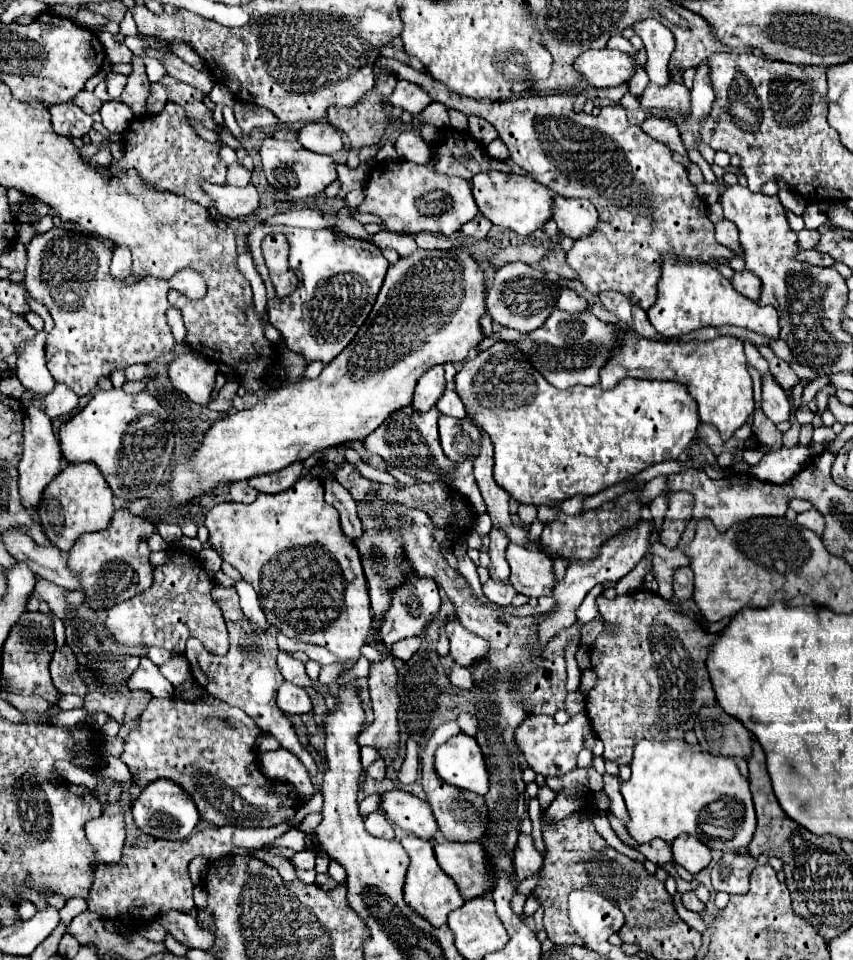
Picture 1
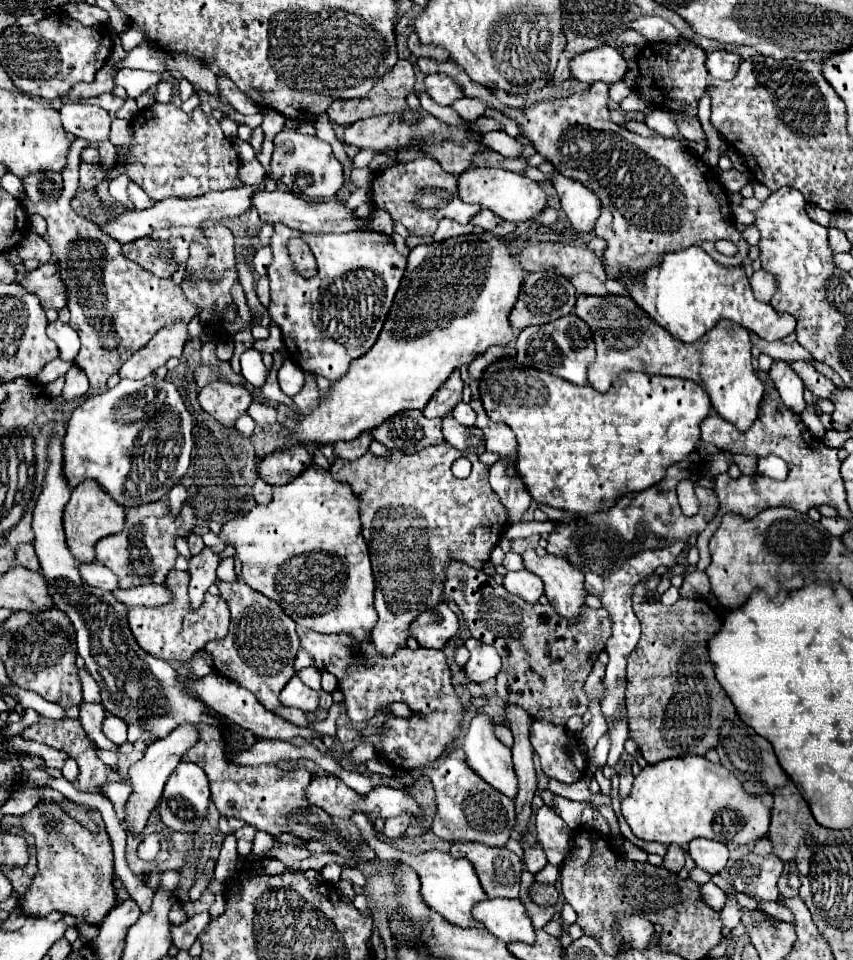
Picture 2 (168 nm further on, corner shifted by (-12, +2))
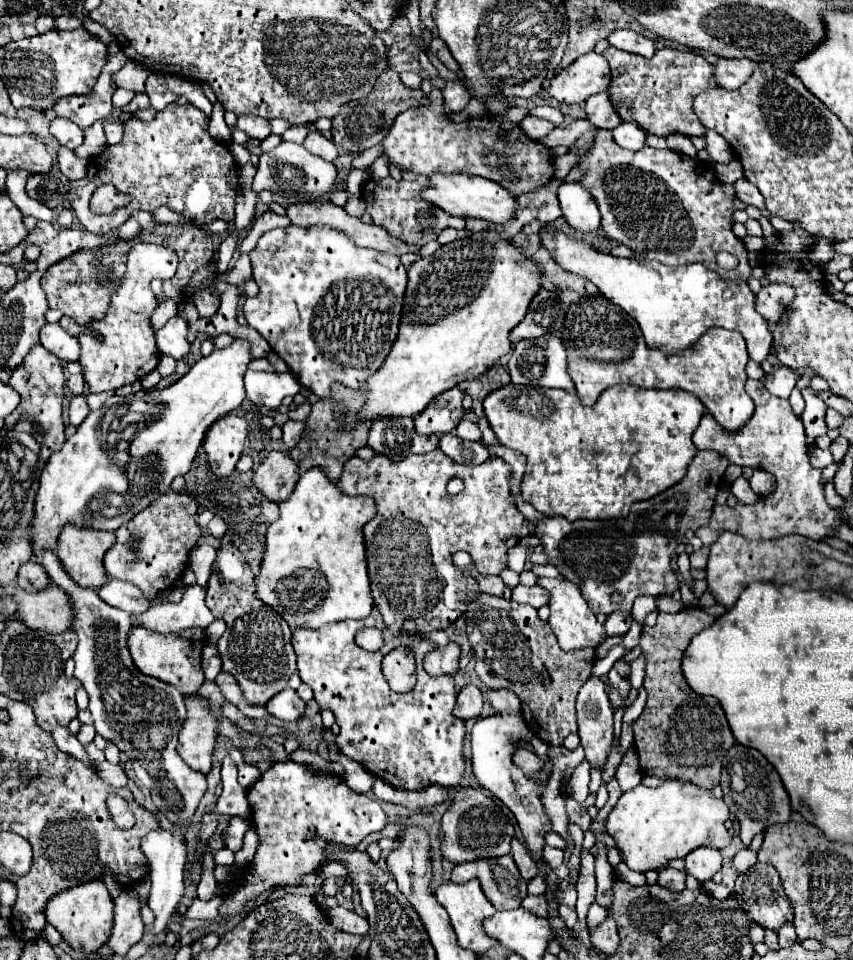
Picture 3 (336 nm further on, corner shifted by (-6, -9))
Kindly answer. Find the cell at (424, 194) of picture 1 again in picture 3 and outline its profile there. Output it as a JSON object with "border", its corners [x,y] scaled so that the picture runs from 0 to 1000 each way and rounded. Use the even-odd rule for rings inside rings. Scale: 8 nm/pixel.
{"border":[[[476,182],[469,189],[462,189],[460,184],[453,186],[434,186],[427,195],[427,209],[429,209],[429,220],[436,226],[436,230],[450,239],[455,239],[457,245],[471,249],[474,253],[485,253],[485,255],[499,255],[502,251],[511,249],[513,243],[523,236],[532,239],[544,239],[544,228],[542,226],[530,226],[523,224],[518,218],[499,211],[492,207],[492,199],[497,195],[497,184],[485,184]]]}

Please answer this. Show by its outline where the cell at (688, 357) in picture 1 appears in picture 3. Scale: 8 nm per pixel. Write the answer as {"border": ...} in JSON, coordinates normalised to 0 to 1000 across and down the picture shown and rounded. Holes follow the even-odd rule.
{"border":[[[706,305],[682,307],[664,326],[657,353],[664,361],[666,391],[675,401],[675,409],[685,422],[694,422],[701,411],[725,399],[755,405],[800,405],[816,411],[837,436],[860,449],[870,445],[884,430],[884,418],[872,407],[877,395],[872,382],[877,366],[872,351],[856,343],[830,343],[809,364],[795,370],[781,370],[762,364],[750,347],[748,336]]]}

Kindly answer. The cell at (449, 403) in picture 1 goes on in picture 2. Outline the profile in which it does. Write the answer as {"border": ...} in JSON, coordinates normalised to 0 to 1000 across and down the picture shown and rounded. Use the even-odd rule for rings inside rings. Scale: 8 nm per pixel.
{"border":[[[539,419],[539,421],[535,421],[535,425],[530,427],[530,433],[539,440],[539,442],[544,442],[544,444],[556,444],[556,440],[558,440],[558,429],[551,425],[551,421],[546,421],[546,419]]]}

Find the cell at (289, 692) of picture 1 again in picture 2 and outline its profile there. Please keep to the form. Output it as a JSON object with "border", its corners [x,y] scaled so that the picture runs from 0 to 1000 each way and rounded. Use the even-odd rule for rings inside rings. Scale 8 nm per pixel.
{"border":[[[345,704],[345,706],[340,706],[340,710],[328,721],[328,731],[333,735],[352,738],[356,742],[368,742],[373,738],[375,725],[373,725],[370,719],[361,717],[359,713],[354,713],[354,708],[349,704]]]}

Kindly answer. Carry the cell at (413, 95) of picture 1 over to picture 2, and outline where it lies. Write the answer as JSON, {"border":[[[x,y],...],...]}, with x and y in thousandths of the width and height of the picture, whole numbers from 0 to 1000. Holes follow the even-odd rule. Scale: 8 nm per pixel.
{"border":[[[516,77],[499,79],[497,94],[516,110],[528,110],[535,102],[539,102],[539,92],[535,92],[535,88],[530,88],[530,83],[525,83],[525,79],[516,79]]]}

